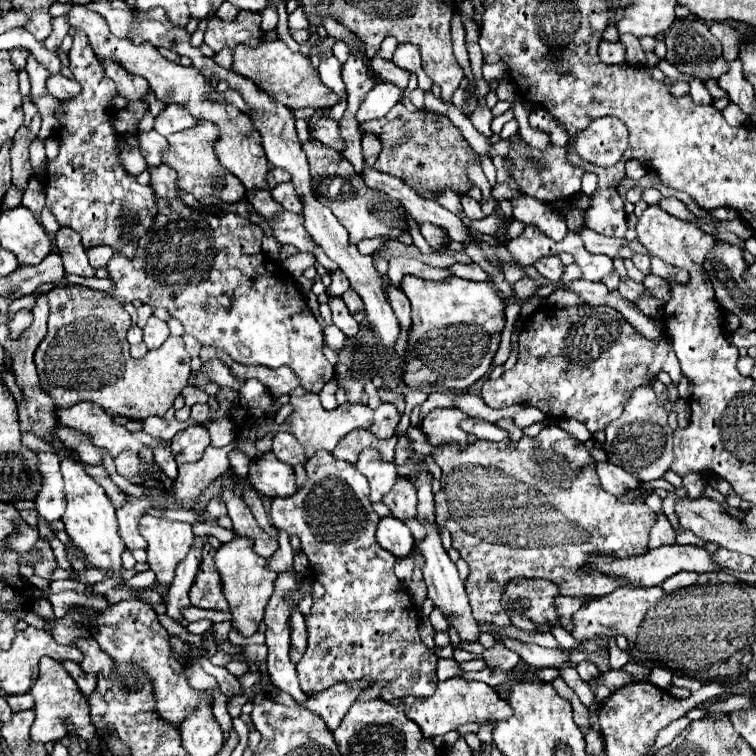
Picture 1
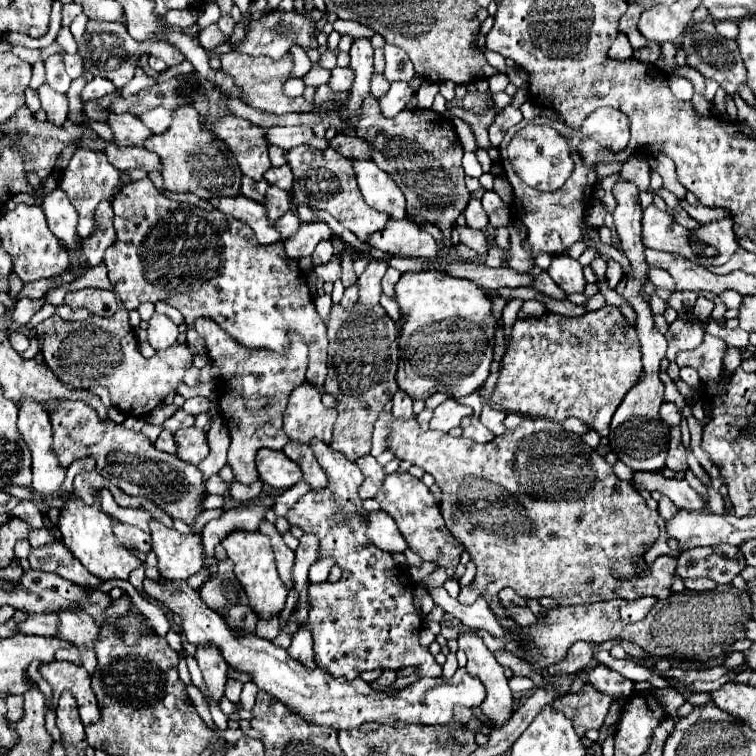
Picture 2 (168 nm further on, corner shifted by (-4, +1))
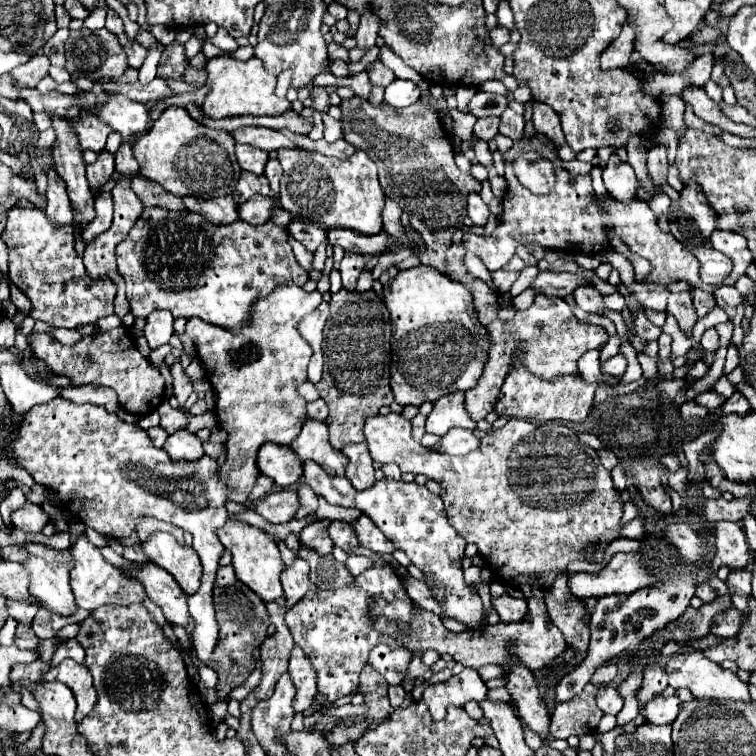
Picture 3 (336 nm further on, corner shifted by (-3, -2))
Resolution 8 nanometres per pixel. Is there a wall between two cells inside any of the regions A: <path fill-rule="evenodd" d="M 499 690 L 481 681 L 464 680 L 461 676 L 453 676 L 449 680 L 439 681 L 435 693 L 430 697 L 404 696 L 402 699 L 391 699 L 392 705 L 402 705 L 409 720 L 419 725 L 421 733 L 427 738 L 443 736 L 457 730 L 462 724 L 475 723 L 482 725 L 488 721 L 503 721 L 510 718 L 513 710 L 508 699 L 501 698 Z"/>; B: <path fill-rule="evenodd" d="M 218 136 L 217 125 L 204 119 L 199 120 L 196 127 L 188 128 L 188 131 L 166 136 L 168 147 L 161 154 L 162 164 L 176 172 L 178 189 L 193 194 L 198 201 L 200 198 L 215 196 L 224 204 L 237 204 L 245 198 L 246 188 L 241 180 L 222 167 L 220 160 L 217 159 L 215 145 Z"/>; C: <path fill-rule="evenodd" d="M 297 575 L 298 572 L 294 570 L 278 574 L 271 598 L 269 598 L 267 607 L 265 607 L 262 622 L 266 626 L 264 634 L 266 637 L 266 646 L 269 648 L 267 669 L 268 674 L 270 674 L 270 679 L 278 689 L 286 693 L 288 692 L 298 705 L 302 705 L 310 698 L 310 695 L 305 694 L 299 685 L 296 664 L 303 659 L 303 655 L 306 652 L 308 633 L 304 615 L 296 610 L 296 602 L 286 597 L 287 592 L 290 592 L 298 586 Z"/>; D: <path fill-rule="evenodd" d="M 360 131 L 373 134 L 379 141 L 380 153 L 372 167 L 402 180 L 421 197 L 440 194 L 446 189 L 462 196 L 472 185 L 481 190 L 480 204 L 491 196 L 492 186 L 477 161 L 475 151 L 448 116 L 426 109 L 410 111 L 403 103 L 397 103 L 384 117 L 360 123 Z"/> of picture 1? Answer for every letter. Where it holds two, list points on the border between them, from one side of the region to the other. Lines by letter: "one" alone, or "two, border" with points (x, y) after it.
A: one
B: one
C: two, border (295, 608), (289, 617), (290, 640), (288, 651), (289, 658), (295, 664)
D: two, border (476, 161), (471, 162), (465, 169), (466, 177), (472, 184)

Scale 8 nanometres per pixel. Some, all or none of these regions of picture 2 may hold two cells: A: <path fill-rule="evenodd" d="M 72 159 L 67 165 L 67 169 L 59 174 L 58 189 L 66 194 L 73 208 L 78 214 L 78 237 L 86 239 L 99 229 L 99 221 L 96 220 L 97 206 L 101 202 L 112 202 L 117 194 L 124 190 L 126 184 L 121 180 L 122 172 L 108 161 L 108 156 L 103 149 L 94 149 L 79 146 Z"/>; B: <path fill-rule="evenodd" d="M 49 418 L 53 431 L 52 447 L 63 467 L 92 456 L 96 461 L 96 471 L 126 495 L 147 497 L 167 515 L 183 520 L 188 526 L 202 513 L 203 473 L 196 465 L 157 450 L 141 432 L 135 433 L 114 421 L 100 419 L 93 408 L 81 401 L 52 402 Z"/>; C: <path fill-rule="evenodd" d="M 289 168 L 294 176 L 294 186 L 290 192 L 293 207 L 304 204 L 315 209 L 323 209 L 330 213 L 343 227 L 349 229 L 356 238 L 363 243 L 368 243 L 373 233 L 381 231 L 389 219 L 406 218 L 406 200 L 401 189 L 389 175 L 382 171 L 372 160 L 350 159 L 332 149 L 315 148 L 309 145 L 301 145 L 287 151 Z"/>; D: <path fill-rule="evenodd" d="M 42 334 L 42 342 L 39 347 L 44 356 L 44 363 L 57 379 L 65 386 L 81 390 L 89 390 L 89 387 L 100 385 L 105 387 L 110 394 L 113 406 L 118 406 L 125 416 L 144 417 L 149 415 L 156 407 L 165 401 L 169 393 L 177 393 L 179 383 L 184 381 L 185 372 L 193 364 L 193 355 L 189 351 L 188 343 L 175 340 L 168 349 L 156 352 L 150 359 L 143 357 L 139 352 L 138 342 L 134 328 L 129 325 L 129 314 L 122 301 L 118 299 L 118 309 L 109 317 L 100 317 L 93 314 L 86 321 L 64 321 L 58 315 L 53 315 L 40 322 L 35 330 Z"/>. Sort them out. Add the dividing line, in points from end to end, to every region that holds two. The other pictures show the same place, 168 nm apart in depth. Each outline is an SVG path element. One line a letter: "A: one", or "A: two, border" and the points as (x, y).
A: one
B: one
C: two, border (350, 160), (353, 174), (363, 199), (372, 208), (387, 213), (392, 218)
D: one

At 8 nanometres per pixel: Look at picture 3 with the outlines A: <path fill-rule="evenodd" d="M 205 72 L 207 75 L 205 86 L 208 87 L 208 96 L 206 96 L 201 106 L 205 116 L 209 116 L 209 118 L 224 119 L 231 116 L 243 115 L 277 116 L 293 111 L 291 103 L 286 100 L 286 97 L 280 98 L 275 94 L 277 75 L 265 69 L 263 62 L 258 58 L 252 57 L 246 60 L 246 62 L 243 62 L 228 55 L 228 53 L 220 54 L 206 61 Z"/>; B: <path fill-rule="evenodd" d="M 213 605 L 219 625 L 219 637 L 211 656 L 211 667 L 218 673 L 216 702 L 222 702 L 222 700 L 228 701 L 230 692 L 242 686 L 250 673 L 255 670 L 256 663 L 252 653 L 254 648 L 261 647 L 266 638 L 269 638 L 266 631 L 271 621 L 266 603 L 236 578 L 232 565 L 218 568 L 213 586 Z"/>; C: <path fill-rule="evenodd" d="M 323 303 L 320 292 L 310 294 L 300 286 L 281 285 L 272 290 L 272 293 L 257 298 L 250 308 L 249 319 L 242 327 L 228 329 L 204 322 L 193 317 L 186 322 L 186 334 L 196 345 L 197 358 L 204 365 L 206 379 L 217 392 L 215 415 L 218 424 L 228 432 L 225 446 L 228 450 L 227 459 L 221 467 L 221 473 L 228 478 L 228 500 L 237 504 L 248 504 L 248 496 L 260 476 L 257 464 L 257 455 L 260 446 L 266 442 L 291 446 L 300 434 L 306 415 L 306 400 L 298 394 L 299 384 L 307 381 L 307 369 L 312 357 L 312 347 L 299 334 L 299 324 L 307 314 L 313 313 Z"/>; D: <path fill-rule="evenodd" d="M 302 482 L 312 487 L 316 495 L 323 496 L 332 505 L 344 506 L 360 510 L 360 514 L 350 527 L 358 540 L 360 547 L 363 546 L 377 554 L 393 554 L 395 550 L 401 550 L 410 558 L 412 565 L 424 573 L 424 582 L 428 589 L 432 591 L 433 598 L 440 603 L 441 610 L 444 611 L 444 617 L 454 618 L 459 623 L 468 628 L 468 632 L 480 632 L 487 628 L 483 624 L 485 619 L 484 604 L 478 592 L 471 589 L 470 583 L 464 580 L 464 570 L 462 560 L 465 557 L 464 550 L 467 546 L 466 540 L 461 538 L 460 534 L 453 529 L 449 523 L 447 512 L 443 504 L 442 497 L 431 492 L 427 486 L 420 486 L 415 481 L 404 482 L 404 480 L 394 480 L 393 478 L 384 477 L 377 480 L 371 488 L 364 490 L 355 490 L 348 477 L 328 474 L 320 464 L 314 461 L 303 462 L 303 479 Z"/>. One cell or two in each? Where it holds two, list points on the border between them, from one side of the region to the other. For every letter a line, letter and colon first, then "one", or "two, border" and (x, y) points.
A: one
B: one
C: one
D: two, border (360, 513), (367, 515), (396, 549)

